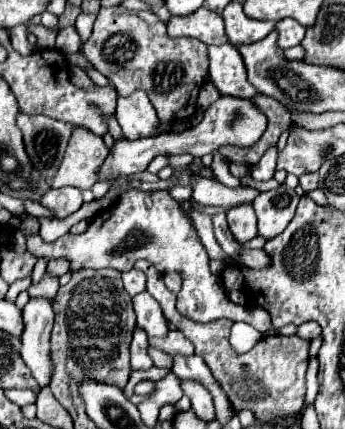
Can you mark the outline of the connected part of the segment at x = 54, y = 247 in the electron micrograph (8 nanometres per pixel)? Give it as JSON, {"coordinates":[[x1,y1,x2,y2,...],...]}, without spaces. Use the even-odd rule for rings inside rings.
{"coordinates":[[128,189,120,195,112,209,102,211,90,223,84,233,66,233,54,243,46,243,40,233,26,233,28,251,36,257,58,259,64,257,70,261,70,271,88,267,88,269,102,269,112,267,118,271,132,269,134,261,146,259,152,261,160,273,178,271,184,277,182,291,178,293,176,307,182,315,194,321,214,321,214,319,230,319,230,321,246,321,256,327,260,333,272,327,270,315,260,307,240,307,226,299,224,285,220,277,214,277,210,271,210,257,200,243,198,235,192,231,188,219,180,211,178,203,170,197,168,190,138,191]]}

